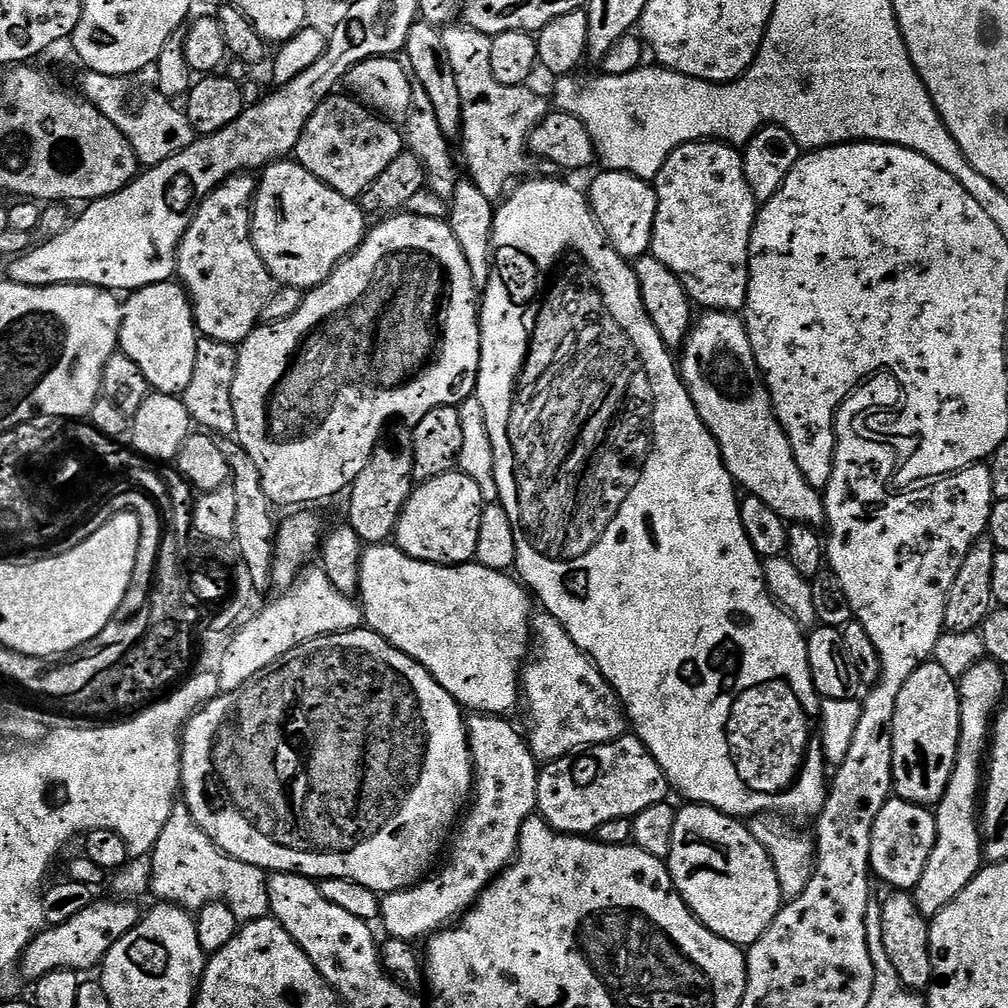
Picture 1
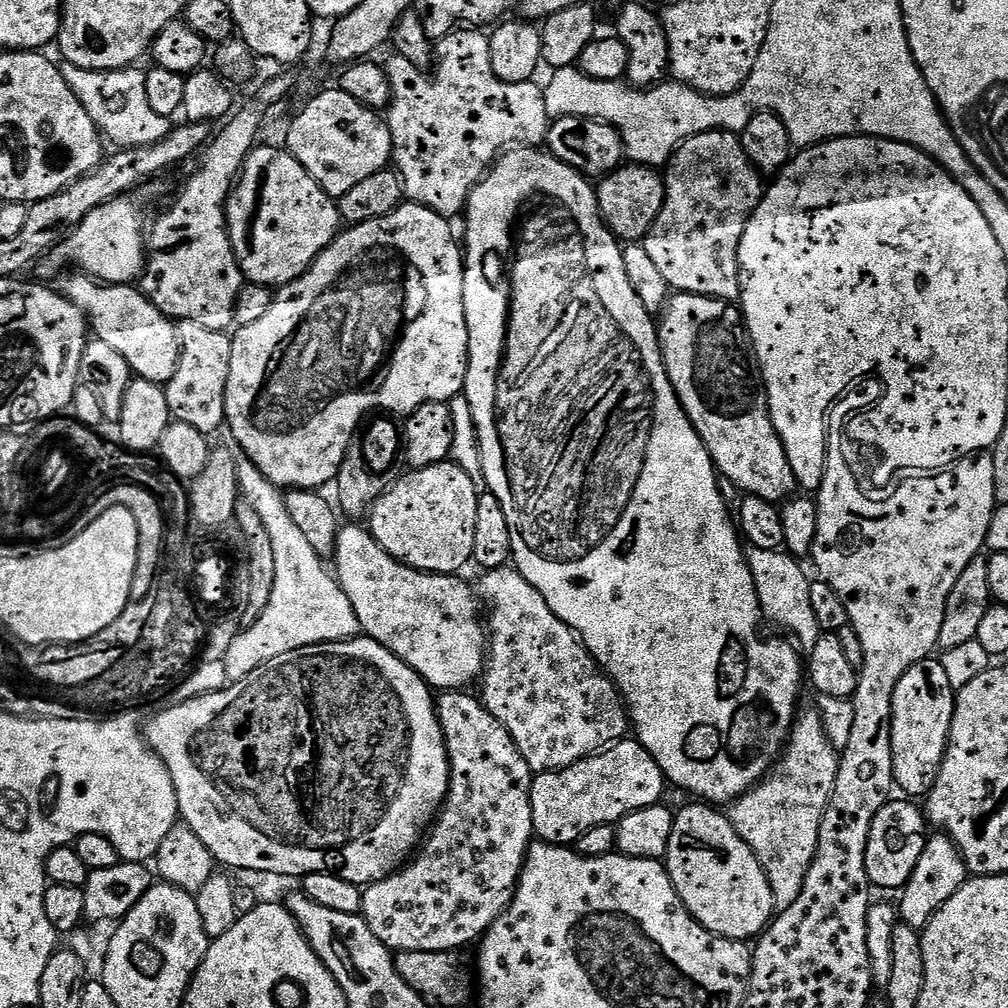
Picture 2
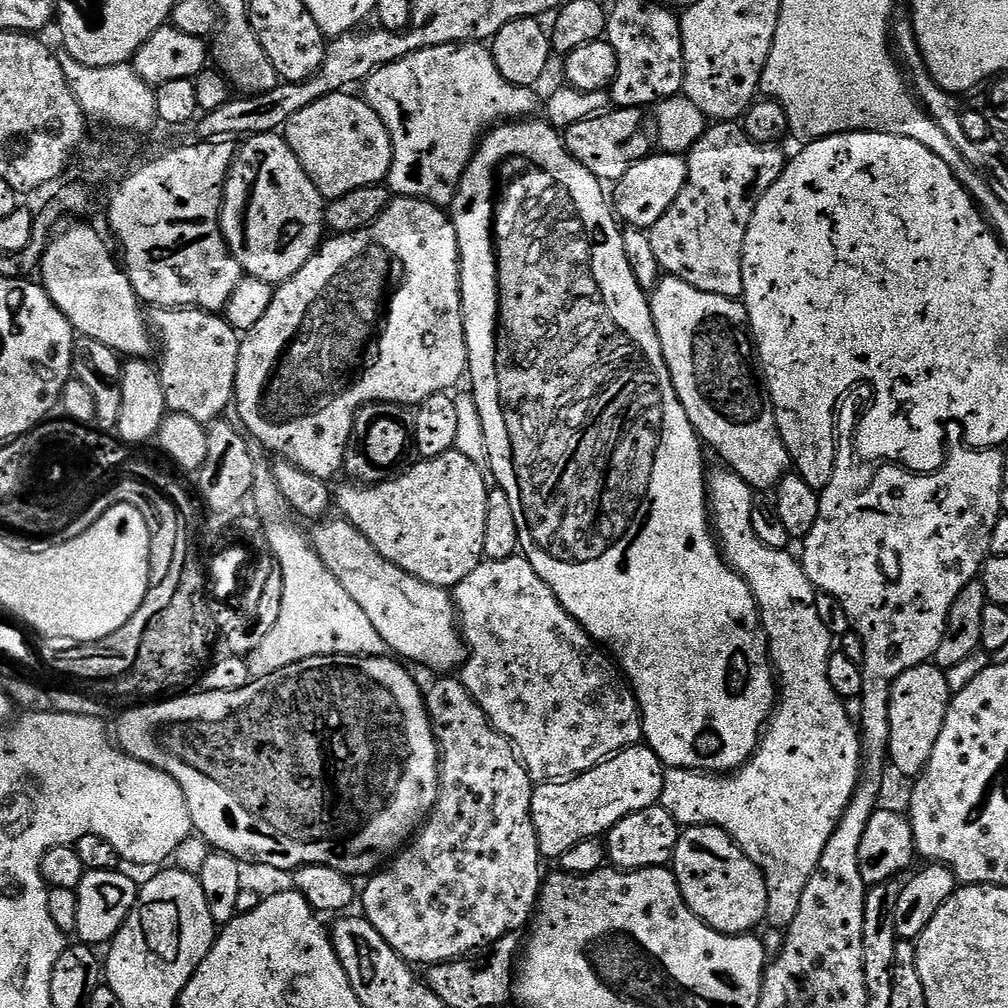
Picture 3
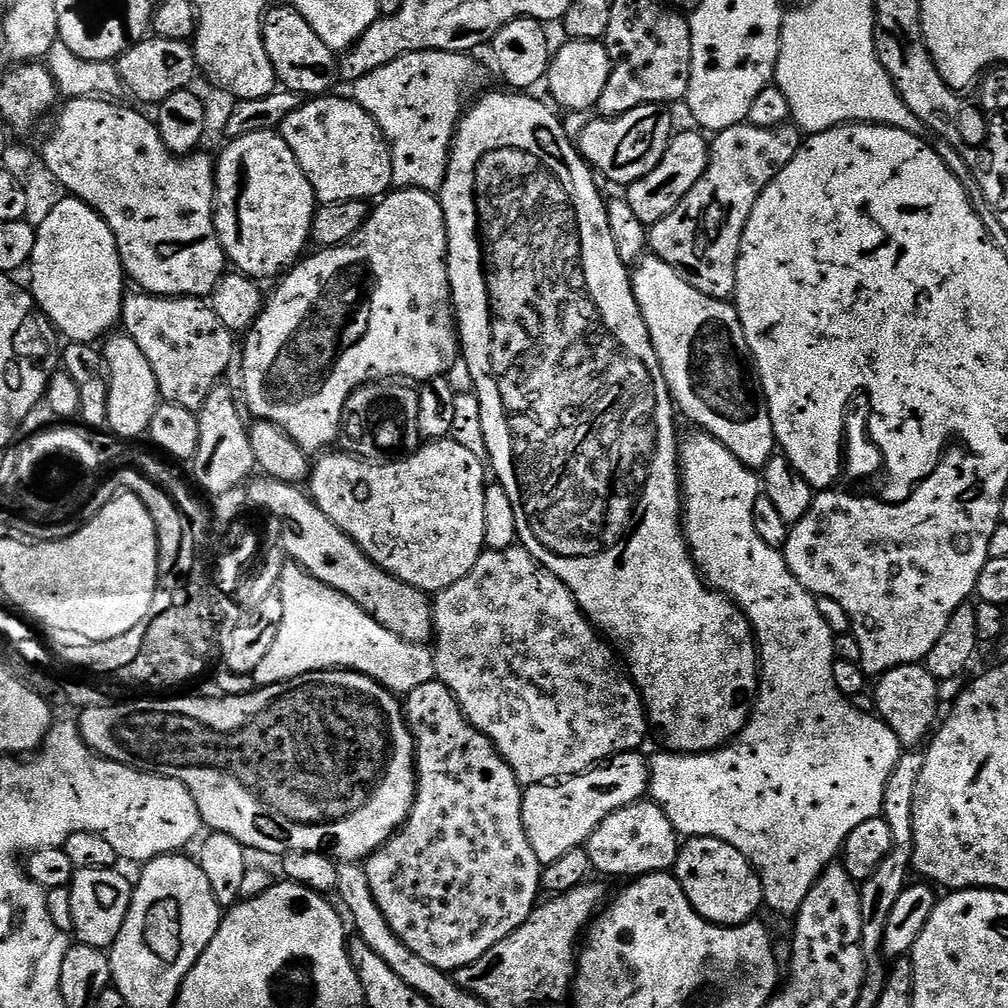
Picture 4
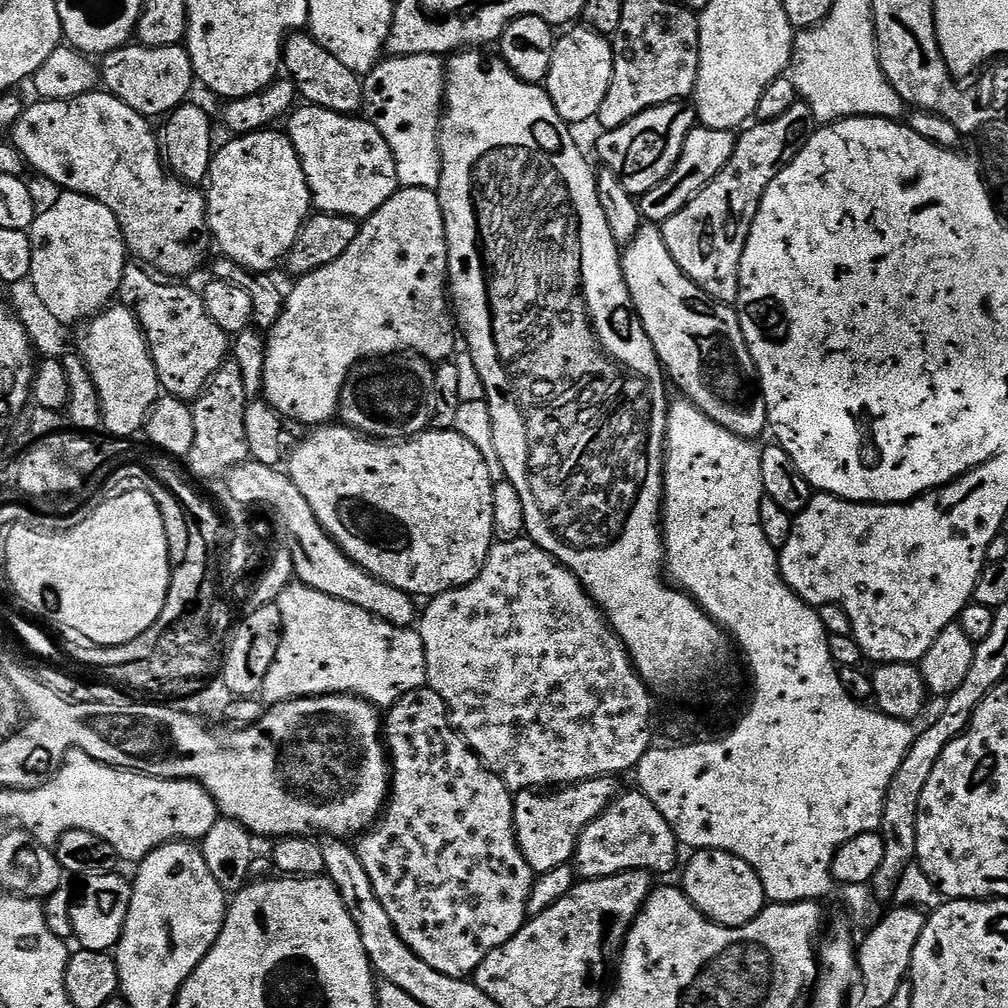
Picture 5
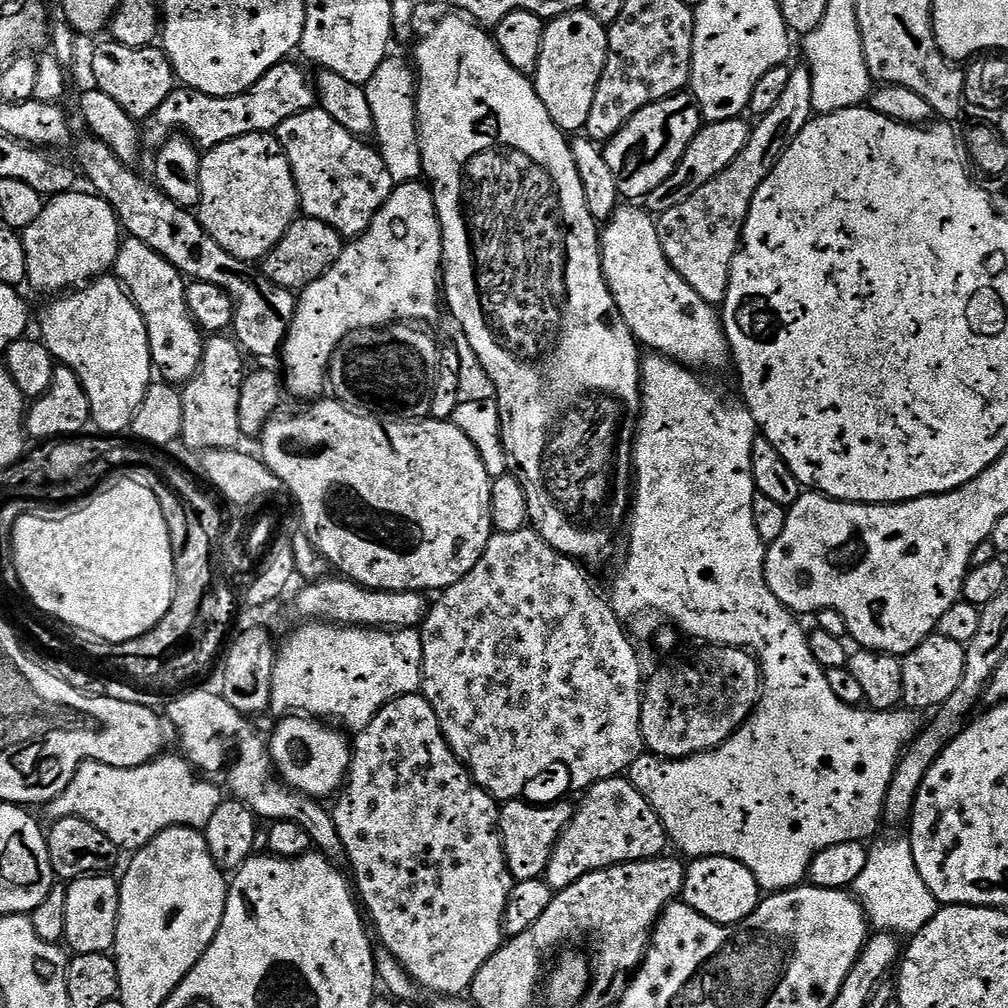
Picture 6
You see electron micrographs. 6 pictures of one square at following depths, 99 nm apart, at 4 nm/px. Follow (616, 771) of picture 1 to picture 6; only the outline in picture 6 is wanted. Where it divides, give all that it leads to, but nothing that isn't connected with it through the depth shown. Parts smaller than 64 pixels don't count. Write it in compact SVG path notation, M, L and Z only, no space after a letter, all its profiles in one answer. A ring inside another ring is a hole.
M527 799L509 800L500 809L500 840L504 844L504 857L508 863L508 869L513 881L538 880L543 877L548 868L550 854L558 842L558 838L566 830L566 826L572 820L573 805L560 800L557 804L527 804Z

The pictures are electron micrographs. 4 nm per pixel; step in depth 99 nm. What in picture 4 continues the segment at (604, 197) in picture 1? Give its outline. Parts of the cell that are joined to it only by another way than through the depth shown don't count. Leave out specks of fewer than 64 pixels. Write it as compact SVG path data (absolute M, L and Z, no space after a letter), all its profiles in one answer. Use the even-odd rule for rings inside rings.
M677 131L668 144L662 162L658 162L658 166L654 166L654 170L650 170L646 178L638 178L638 182L627 185L626 199L630 210L634 210L638 217L638 222L651 226L666 218L666 214L673 212L682 198L690 194L694 182L698 182L698 178L702 178L702 174L708 169L710 144L699 131L696 132Z

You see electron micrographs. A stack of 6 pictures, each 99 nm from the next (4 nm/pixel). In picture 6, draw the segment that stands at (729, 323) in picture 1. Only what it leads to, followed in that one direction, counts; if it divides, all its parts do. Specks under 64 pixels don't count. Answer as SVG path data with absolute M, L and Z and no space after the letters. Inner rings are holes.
M617 207L611 220L603 225L600 250L614 302L622 318L626 318L626 326L645 349L669 356L693 370L729 363L730 349L721 313L670 267L658 238L656 220L643 207Z

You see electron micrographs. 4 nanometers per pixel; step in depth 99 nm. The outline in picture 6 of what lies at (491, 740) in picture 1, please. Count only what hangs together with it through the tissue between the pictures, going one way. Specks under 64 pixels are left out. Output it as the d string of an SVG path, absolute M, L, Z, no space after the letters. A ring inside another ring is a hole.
M420 692L399 696L386 706L382 706L376 717L363 730L355 733L351 749L352 761L348 767L346 783L335 797L336 805L331 805L330 811L334 818L334 826L338 826L338 838L342 838L342 846L346 846L348 855L346 864L347 867L352 867L350 876L354 881L359 903L374 932L376 927L382 948L405 968L425 993L432 992L431 994L437 997L463 997L471 989L474 974L482 970L484 963L497 952L506 939L504 915L514 881L504 857L504 844L500 840L501 805L490 793L482 790L482 786L476 784L474 777L468 773L467 766L457 758L454 750L450 750L442 734L438 714L434 714L434 706L430 706L428 699Z

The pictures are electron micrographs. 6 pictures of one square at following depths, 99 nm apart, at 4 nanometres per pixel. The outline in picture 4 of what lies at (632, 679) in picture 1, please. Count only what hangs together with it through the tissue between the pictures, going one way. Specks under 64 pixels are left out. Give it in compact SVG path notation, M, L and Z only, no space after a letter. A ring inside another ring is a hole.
M503 91L488 93L460 117L452 153L448 156L448 173L438 193L448 235L448 281L452 287L452 307L456 313L462 360L469 366L472 387L482 410L488 464L491 471L492 468L496 471L495 479L514 502L519 543L546 570L550 570L550 574L565 584L578 602L580 611L622 657L632 683L644 699L644 711L648 713L651 731L664 743L661 745L670 752L714 752L725 744L731 744L748 725L760 691L760 658L752 624L734 601L708 587L684 541L678 436L676 440L678 412L668 392L642 310L632 293L629 265L618 254L618 246L614 246L608 206L605 197L600 197L597 177L588 161L580 155L580 149L561 117L559 120L532 94Z

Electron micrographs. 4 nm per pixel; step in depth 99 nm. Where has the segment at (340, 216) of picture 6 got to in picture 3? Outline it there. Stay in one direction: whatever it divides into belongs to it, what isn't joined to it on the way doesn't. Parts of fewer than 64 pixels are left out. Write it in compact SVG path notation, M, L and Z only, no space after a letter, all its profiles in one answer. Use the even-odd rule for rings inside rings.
M347 91L335 92L306 106L306 110L298 110L298 114L294 114L294 118L290 118L290 122L282 129L282 135L290 150L294 150L302 170L306 170L310 182L314 182L325 201L342 198L342 194L350 194L350 190L362 190L362 186L384 184L392 165L392 139L382 118L378 118L367 100L359 95L348 95L352 94Z

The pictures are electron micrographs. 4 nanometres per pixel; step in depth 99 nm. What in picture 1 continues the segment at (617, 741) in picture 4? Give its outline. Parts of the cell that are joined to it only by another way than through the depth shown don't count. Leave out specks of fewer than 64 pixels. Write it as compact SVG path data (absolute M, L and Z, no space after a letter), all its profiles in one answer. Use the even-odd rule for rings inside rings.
M540 610L535 613L532 631L534 655L522 668L522 700L528 703L532 719L526 739L536 761L557 760L625 735L624 705L596 669L596 663L573 642L563 626L550 613Z

